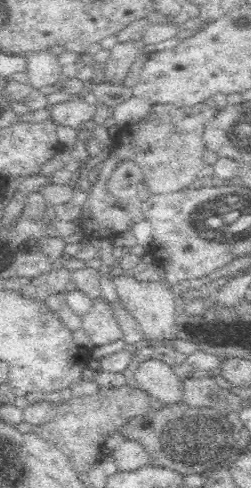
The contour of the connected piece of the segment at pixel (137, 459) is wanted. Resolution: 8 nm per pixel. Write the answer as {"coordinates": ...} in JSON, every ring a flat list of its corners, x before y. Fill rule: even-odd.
{"coordinates":[[119,432,111,434,105,440,104,446,107,446,107,450,111,450,109,456,113,456,113,461,121,472,129,472,129,470,137,470,137,468,151,465,151,455,145,452,137,442,127,440]]}

